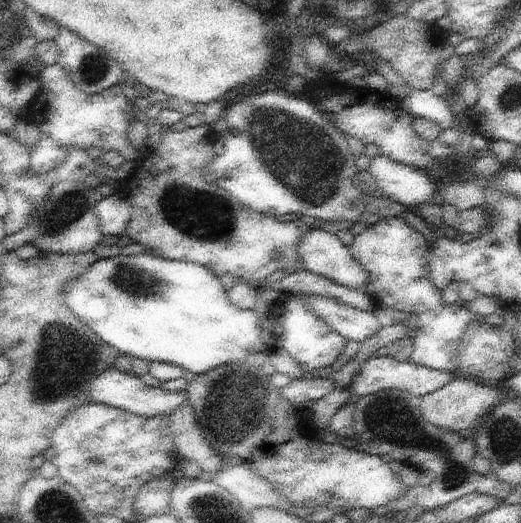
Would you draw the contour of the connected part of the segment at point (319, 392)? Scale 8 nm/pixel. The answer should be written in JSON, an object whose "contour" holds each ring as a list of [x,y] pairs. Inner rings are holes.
{"contour":[[[307,375],[298,380],[292,380],[286,388],[282,388],[280,398],[288,400],[290,404],[297,406],[306,400],[318,400],[332,392],[333,378],[316,377]]]}

